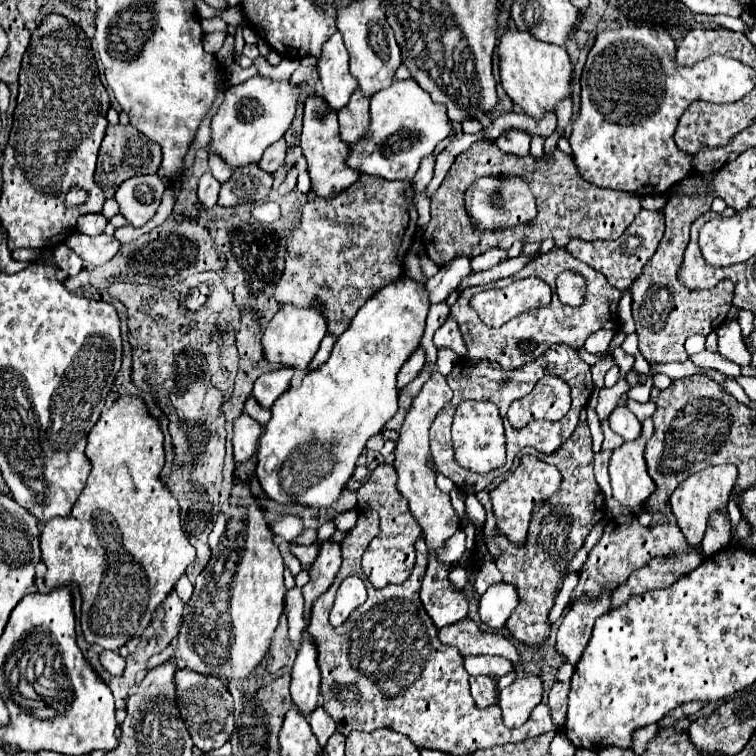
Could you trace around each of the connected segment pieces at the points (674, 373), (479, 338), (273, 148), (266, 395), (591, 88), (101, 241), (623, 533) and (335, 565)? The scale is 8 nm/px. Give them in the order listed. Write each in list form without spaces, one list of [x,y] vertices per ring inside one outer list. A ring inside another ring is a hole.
[[[685,360],[685,362],[667,362],[667,364],[657,364],[657,366],[651,366],[651,372],[649,374],[655,374],[655,372],[665,372],[667,376],[671,376],[673,380],[677,378],[685,378],[689,374],[699,374],[701,370],[691,362],[691,360]]]
[[[553,248],[547,254],[531,260],[523,270],[520,270],[514,280],[537,276],[541,280],[545,280],[551,288],[555,288],[555,276],[559,276],[561,272],[573,272],[573,274],[581,274],[585,278],[585,300],[581,306],[567,306],[561,304],[561,300],[557,300],[557,294],[553,296],[551,304],[535,310],[535,314],[523,314],[517,316],[515,320],[509,320],[507,324],[503,324],[501,328],[489,328],[485,326],[475,314],[467,312],[459,312],[457,306],[469,306],[469,300],[475,292],[479,292],[481,288],[467,288],[461,292],[459,300],[451,306],[451,316],[455,320],[459,320],[459,314],[463,314],[465,320],[465,346],[467,346],[467,360],[491,360],[497,362],[505,372],[513,372],[515,368],[521,368],[523,364],[539,358],[551,344],[567,344],[571,348],[581,348],[583,342],[587,340],[589,334],[601,330],[601,328],[619,328],[619,316],[617,316],[617,304],[621,298],[621,292],[617,288],[613,288],[607,278],[593,270],[591,266],[587,266],[585,262],[579,262],[577,258],[573,258],[571,254],[567,254],[561,248]]]
[[[281,138],[281,140],[277,140],[275,144],[271,144],[271,146],[267,148],[267,152],[263,154],[259,166],[261,166],[263,170],[267,170],[267,172],[277,170],[277,168],[283,166],[283,162],[285,162],[285,152],[287,152],[287,142],[285,142],[285,138]]]
[[[279,368],[261,374],[253,386],[255,400],[263,408],[271,408],[271,404],[289,388],[291,378],[293,378],[293,368]]]
[[[619,28],[599,32],[595,46],[589,52],[587,64],[581,76],[581,114],[573,124],[571,148],[573,160],[585,180],[601,188],[615,188],[625,192],[637,192],[639,196],[663,194],[683,178],[693,174],[691,156],[681,152],[673,142],[677,122],[685,108],[693,100],[707,102],[735,102],[743,98],[755,86],[753,68],[727,56],[709,56],[691,68],[675,62],[675,42],[667,32],[655,32],[649,28]]]
[[[71,234],[65,242],[73,252],[81,256],[83,262],[91,266],[101,266],[111,260],[119,252],[119,242],[113,236],[99,234],[99,236],[85,236],[85,234]]]
[[[635,514],[613,518],[605,526],[605,532],[603,532],[601,540],[589,552],[589,558],[581,568],[579,584],[577,584],[575,592],[571,594],[571,602],[575,602],[581,594],[587,594],[587,592],[595,596],[595,592],[601,592],[601,588],[605,588],[605,586],[617,588],[619,584],[623,584],[627,580],[627,576],[631,572],[645,566],[655,556],[667,556],[667,554],[685,552],[685,550],[687,550],[687,540],[675,524],[641,526],[637,522]]]
[[[323,542],[319,548],[319,556],[315,558],[311,572],[309,572],[309,582],[303,586],[303,596],[305,596],[305,614],[311,614],[311,604],[327,592],[327,588],[333,584],[341,564],[341,552],[337,542]]]

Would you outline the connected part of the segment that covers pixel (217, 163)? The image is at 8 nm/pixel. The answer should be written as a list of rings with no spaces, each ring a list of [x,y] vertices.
[[[209,156],[209,170],[211,170],[211,174],[213,174],[221,184],[227,182],[229,176],[231,176],[231,168],[227,168],[217,156]]]

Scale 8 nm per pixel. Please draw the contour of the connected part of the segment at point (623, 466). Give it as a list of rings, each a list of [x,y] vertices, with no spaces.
[[[645,420],[639,440],[633,440],[631,444],[625,442],[621,448],[613,450],[609,460],[613,498],[633,512],[641,510],[643,502],[655,490],[655,484],[647,474],[643,458],[645,444],[651,440],[651,436],[653,436],[653,422]]]

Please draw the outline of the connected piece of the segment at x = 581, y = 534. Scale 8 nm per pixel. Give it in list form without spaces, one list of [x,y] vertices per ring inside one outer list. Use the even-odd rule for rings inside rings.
[[[579,424],[571,434],[571,438],[563,442],[563,448],[559,448],[559,452],[553,454],[541,454],[533,447],[525,447],[515,458],[516,467],[519,460],[527,454],[535,454],[541,460],[555,464],[563,474],[563,482],[559,492],[555,492],[541,508],[533,512],[533,520],[525,544],[521,546],[512,544],[504,535],[494,537],[497,528],[495,528],[495,516],[491,510],[489,494],[500,483],[500,478],[496,478],[490,486],[476,496],[487,510],[487,522],[484,524],[487,550],[494,557],[499,572],[503,574],[503,580],[519,588],[519,606],[511,614],[505,626],[519,642],[529,646],[543,646],[549,640],[549,632],[551,632],[549,612],[557,598],[557,586],[565,580],[569,564],[577,554],[577,550],[583,546],[591,528],[603,518],[605,498],[593,476],[593,450],[591,450],[589,426]]]

